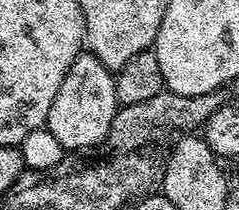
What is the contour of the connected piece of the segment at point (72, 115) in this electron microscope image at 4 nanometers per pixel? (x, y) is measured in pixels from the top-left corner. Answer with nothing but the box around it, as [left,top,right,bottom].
[45,51,119,151]

